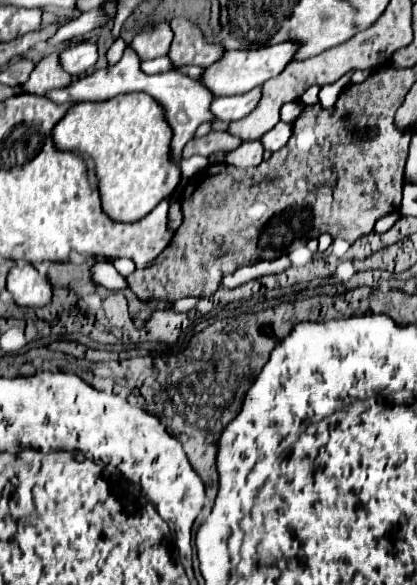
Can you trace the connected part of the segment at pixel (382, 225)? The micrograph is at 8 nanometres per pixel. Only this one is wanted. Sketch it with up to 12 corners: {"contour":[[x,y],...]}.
{"contour":[[399,212],[387,214],[375,222],[373,232],[381,234],[399,220]]}

